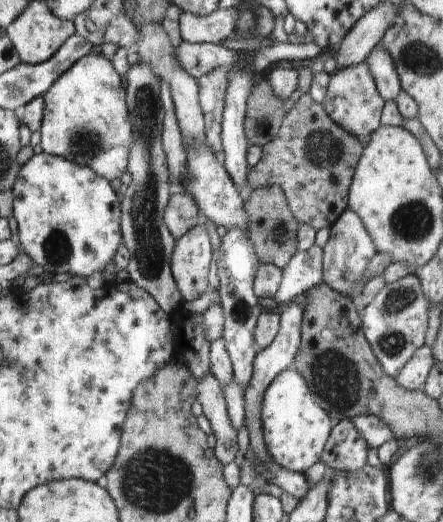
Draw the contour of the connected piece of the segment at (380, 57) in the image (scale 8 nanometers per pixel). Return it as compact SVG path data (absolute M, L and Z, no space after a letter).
M378 43L372 49L370 55L366 57L365 62L369 67L372 79L375 79L374 83L382 99L384 101L394 99L402 89L391 55Z

